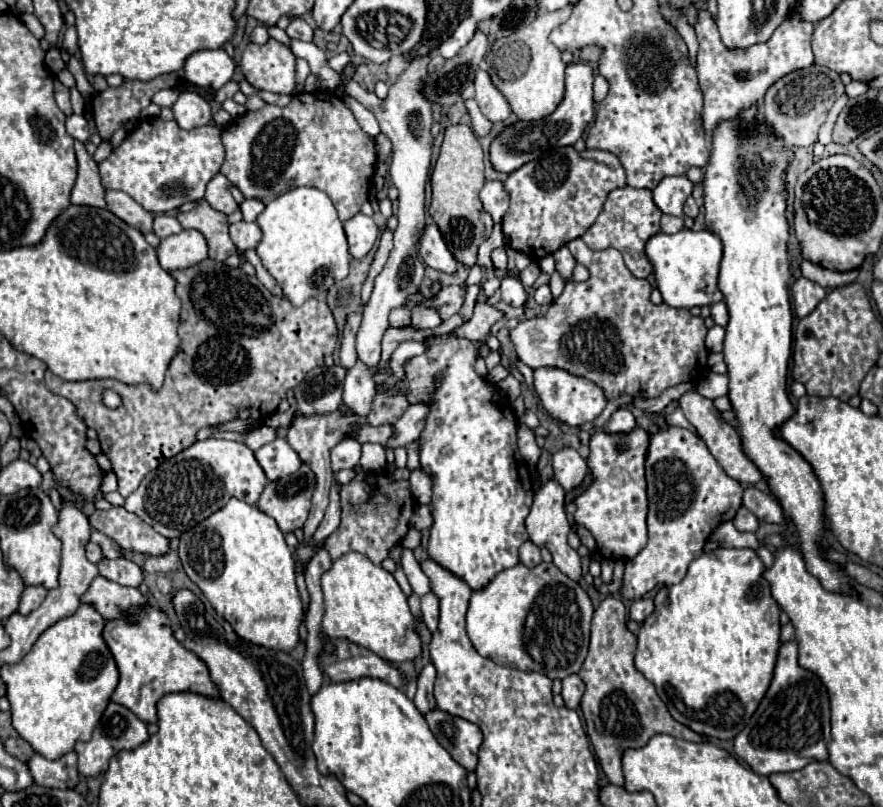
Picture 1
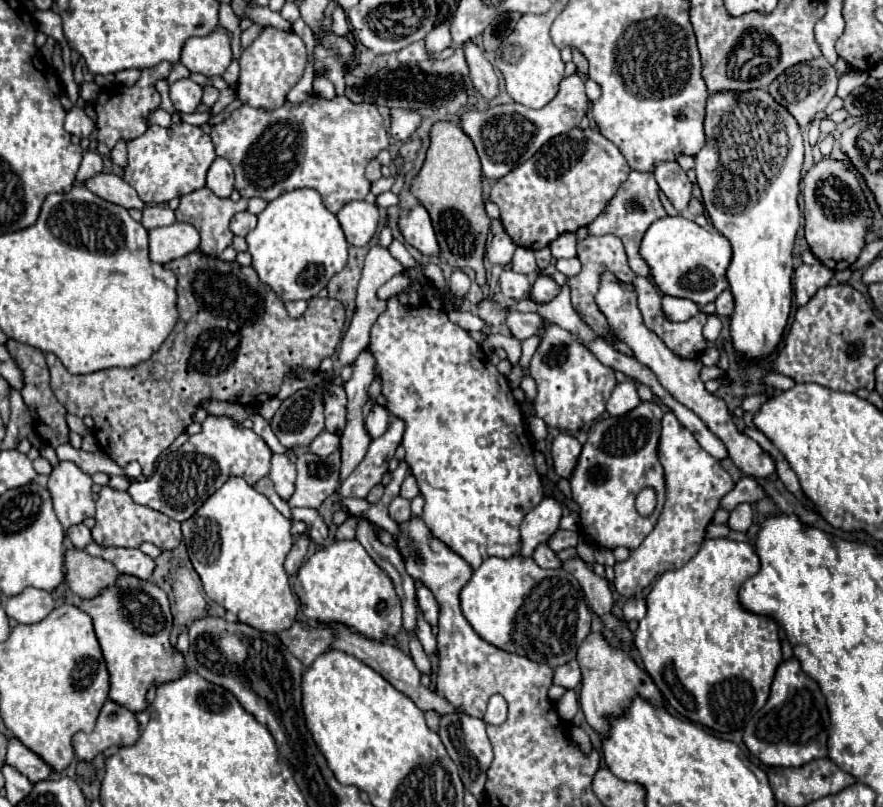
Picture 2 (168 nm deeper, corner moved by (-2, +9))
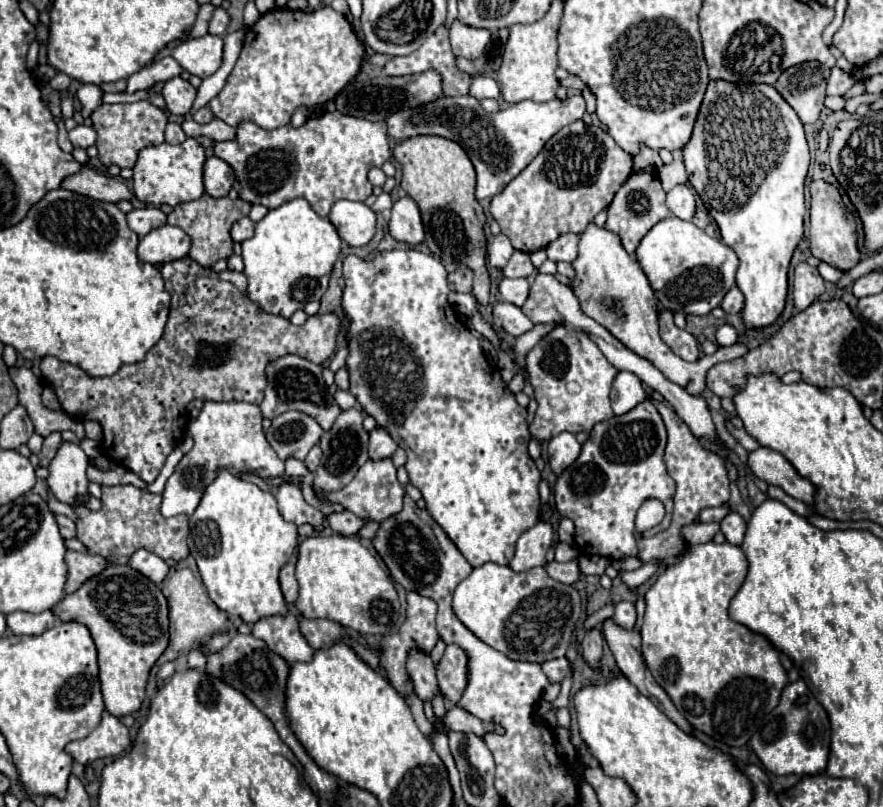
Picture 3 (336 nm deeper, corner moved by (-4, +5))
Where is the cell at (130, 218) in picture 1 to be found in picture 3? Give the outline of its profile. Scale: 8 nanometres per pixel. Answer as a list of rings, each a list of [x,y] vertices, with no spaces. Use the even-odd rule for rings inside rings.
[[[87,164],[73,176],[67,176],[61,182],[61,188],[95,198],[95,200],[105,200],[105,202],[119,202],[119,200],[131,200],[131,192],[121,180],[115,180],[111,176],[103,176],[89,168]]]

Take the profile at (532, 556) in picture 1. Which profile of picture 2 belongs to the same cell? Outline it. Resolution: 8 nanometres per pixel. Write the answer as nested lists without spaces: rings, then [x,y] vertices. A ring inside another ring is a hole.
[[[539,544],[533,552],[533,560],[541,568],[561,568],[561,560],[555,556],[555,552],[547,544]]]

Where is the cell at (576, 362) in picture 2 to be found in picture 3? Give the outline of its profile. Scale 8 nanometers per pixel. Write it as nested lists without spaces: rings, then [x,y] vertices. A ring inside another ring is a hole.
[[[557,326],[549,332],[535,348],[529,350],[525,358],[531,384],[535,388],[537,410],[529,424],[529,432],[539,442],[551,440],[561,432],[589,432],[597,422],[609,420],[613,416],[609,390],[617,374],[615,366],[607,362],[599,346],[585,334]]]

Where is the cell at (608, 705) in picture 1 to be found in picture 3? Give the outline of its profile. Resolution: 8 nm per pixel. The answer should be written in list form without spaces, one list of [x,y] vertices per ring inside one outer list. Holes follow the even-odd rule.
[[[597,628],[589,630],[589,632],[585,634],[583,642],[581,642],[583,656],[585,656],[585,660],[587,660],[593,668],[599,666],[599,660],[601,660],[601,644],[603,644],[603,634],[601,634],[601,630],[597,630]]]

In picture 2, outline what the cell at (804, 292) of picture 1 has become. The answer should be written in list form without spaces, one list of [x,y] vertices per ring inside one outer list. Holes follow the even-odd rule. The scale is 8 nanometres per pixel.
[[[817,262],[813,266],[801,264],[795,270],[795,276],[793,276],[793,288],[795,288],[797,306],[805,306],[815,296],[815,292],[819,288],[829,284],[831,278],[833,278],[833,272],[827,266],[823,266],[821,262]]]

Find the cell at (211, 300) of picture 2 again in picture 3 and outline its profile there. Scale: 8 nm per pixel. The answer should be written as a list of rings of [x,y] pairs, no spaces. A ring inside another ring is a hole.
[[[179,258],[167,264],[155,266],[161,272],[165,290],[171,292],[171,312],[161,340],[147,352],[143,362],[125,364],[113,376],[93,378],[79,366],[61,362],[55,356],[41,360],[43,382],[53,388],[63,410],[79,420],[95,420],[103,428],[101,454],[119,466],[131,468],[145,482],[155,482],[167,456],[183,438],[189,414],[187,404],[195,398],[201,400],[243,400],[249,404],[261,404],[263,390],[267,384],[265,366],[285,354],[297,354],[309,358],[315,364],[323,364],[335,350],[335,336],[339,332],[339,318],[335,314],[311,316],[303,326],[293,326],[287,318],[267,314],[255,306],[245,292],[237,290],[233,282],[223,282],[211,272],[203,270],[191,258]],[[161,368],[161,380],[153,380],[153,374]]]

